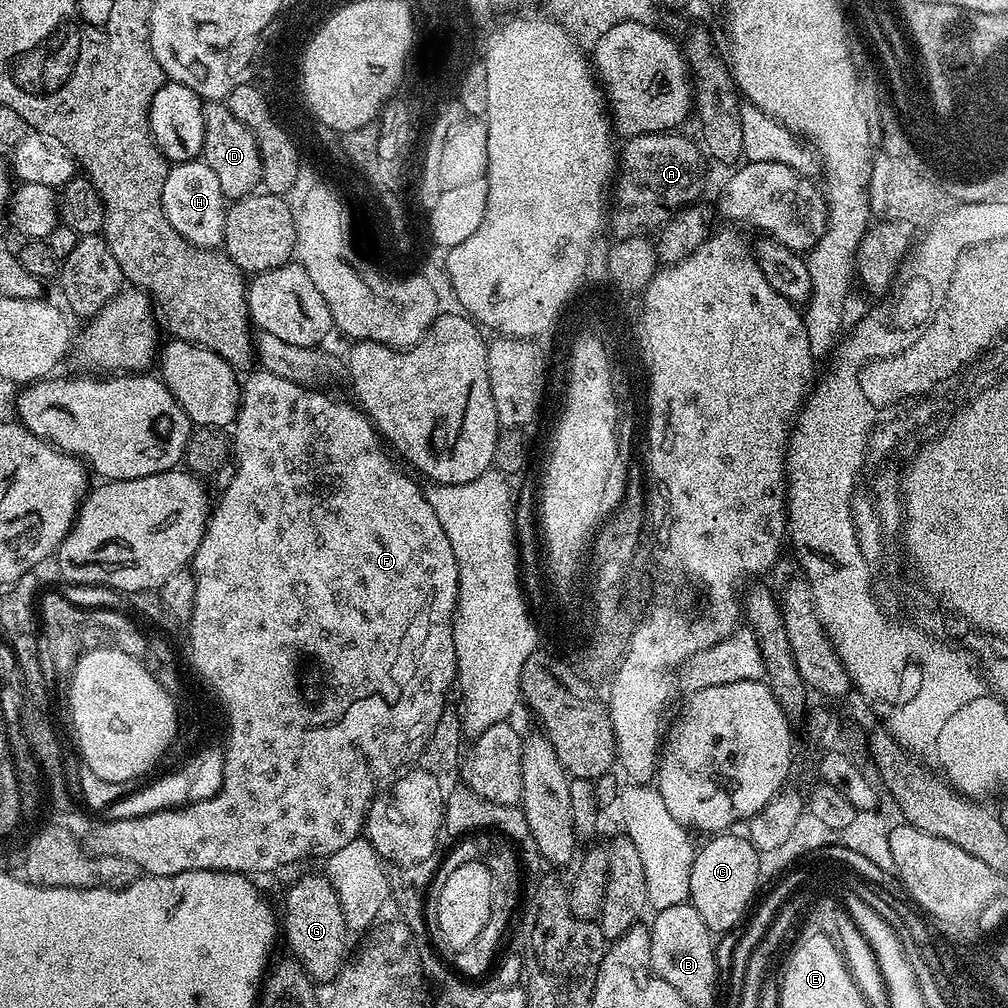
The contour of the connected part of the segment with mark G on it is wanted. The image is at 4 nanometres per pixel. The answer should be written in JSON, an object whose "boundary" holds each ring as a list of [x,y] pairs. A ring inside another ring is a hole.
{"boundary":[[[327,875],[304,876],[288,888],[284,896],[282,932],[288,935],[288,944],[292,947],[291,955],[300,961],[313,981],[335,981],[346,960],[344,951],[348,948],[350,933],[346,918],[342,918],[342,906],[334,886],[330,886]]]}

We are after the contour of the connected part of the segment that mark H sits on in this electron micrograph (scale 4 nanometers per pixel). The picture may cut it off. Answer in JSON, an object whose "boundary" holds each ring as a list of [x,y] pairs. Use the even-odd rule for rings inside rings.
{"boundary":[[[203,159],[187,160],[169,167],[166,182],[162,182],[160,205],[170,226],[174,226],[174,230],[178,230],[178,234],[182,234],[186,242],[199,248],[213,250],[223,245],[228,209],[222,194],[222,186],[218,186],[218,177]]]}

